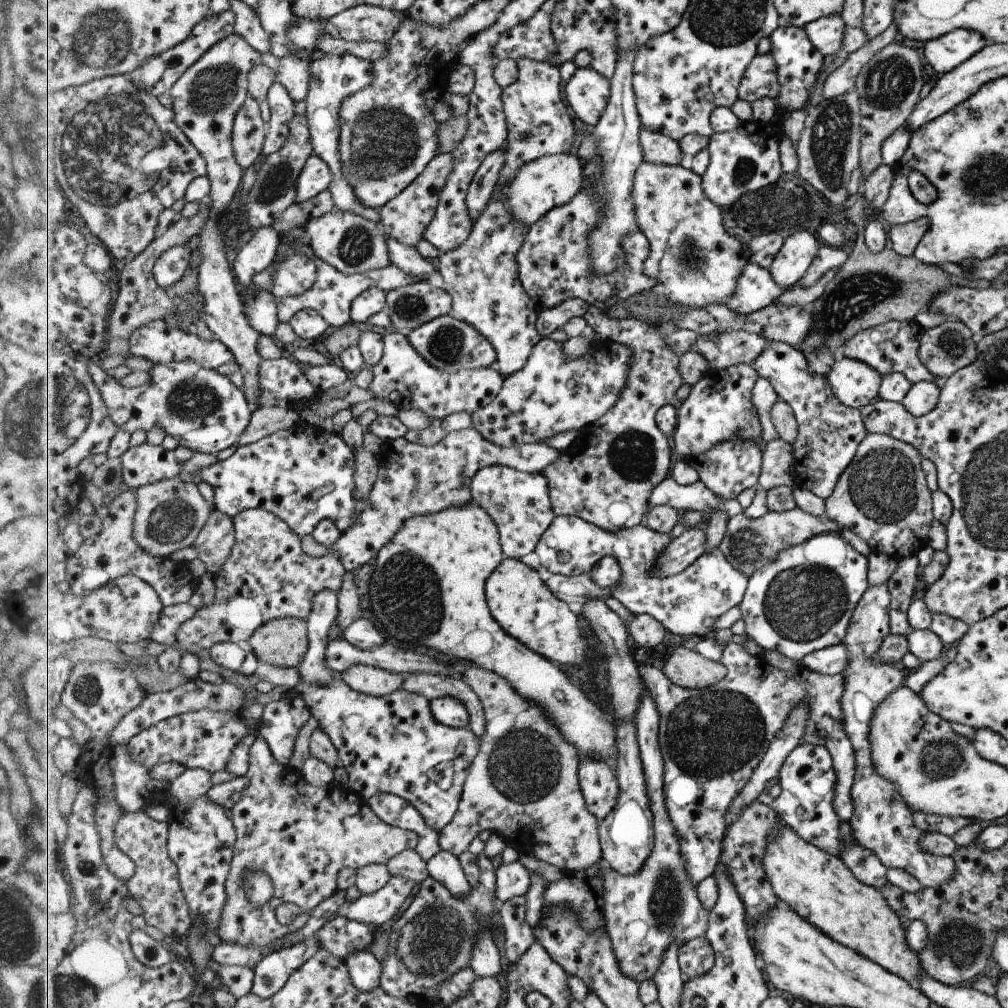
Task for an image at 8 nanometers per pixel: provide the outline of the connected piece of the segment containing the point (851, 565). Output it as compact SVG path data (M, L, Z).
M829 531L817 535L816 537L808 538L803 544L794 546L792 549L784 550L783 553L778 555L775 562L772 562L769 566L763 567L748 579L748 592L745 595L744 601L740 604L743 619L746 622L747 636L755 640L755 642L758 642L765 651L777 651L793 660L799 660L800 662L813 651L843 642L856 605L863 594L868 590L867 572L868 559L862 554L859 554L857 550L853 550L853 547L847 541L843 540L838 531Z

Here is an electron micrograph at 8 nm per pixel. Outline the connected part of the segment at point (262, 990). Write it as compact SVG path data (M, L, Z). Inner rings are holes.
M314 935L290 947L283 947L267 955L254 969L252 992L269 998L287 984L291 975L323 948L320 938Z

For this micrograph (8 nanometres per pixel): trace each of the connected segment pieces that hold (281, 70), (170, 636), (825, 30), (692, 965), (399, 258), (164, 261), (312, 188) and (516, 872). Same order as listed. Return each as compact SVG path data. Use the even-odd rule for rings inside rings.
M279 58L279 66L275 69L277 80L281 81L289 90L295 102L305 101L310 91L310 82L313 80L310 64L303 58Z
M181 603L161 609L158 621L151 633L151 639L170 647L178 642L177 633L187 621L197 613L198 608L188 603Z
M829 15L808 22L805 34L821 55L835 54L840 51L843 21L839 15Z
M706 936L683 943L678 959L686 980L707 974L716 964L712 942Z
M387 234L386 237L393 264L401 267L406 273L421 280L426 280L435 276L437 272L439 273L439 269L435 268L426 257L421 256L415 247L391 239Z
M177 245L164 252L154 266L156 281L166 290L174 289L189 270L192 251L187 246Z
M313 154L305 163L301 176L298 178L296 202L301 204L311 201L312 198L329 189L333 179L328 162L325 162L320 155Z
M520 859L515 862L501 864L496 873L498 880L496 896L501 900L501 904L529 892L531 874L529 874L529 869Z

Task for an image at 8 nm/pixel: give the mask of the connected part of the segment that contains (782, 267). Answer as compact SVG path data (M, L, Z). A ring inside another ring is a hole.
M810 231L793 234L769 268L773 278L786 289L799 285L817 252L817 240Z

